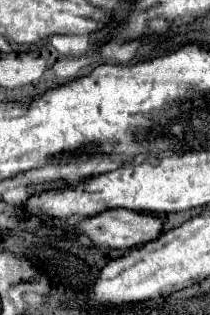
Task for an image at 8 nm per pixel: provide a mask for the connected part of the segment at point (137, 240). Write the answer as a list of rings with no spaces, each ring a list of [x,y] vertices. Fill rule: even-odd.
[[[109,209],[83,221],[79,231],[87,235],[97,247],[107,245],[113,249],[131,249],[151,243],[163,235],[163,221],[147,213]]]

